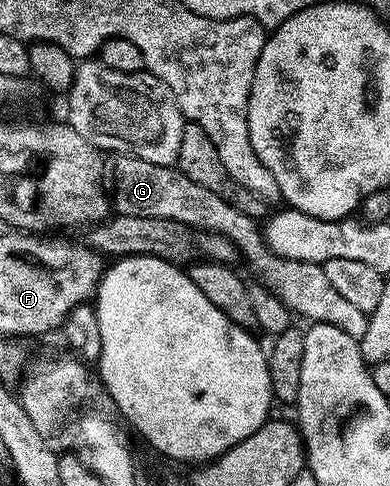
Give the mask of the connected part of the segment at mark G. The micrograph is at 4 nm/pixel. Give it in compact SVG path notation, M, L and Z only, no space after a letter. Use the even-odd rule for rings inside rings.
M117 155L112 166L112 206L117 215L144 216L145 218L164 219L166 222L180 223L182 226L189 226L200 232L224 235L242 253L245 252L247 264L258 274L259 281L267 289L274 291L274 294L286 307L297 317L298 315L308 318L311 323L322 322L332 324L340 328L353 338L360 338L361 333L367 330L367 313L349 303L344 296L337 292L336 288L328 281L328 276L324 275L321 263L288 261L283 255L271 254L265 249L265 235L257 222L257 219L244 216L242 212L228 204L226 200L221 200L216 192L209 191L208 188L201 187L200 184L193 183L192 180L184 176L177 167L151 164L146 160L130 155Z

